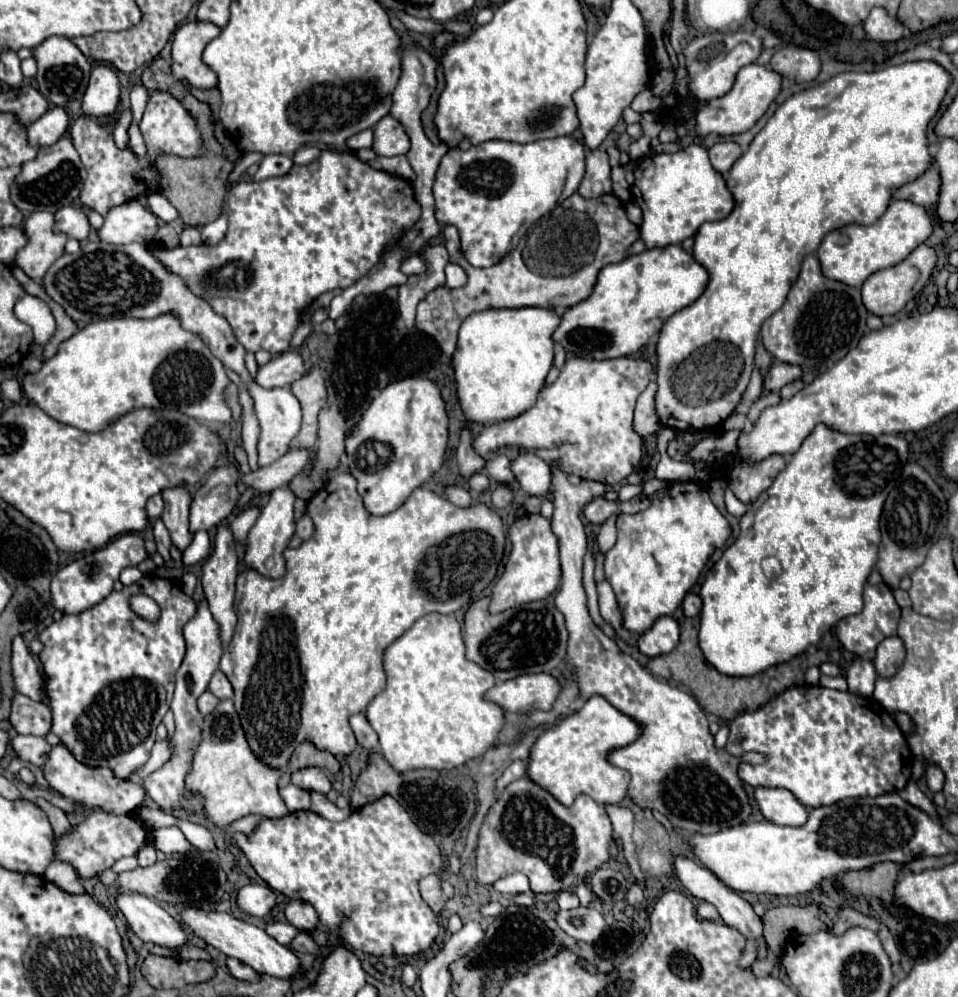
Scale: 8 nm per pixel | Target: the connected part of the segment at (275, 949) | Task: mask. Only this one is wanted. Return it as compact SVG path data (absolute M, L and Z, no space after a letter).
M179 906L177 910L179 910L179 916L181 916L181 922L195 936L205 940L205 944L217 948L225 956L231 956L231 958L237 958L237 960L249 964L255 972L277 976L277 978L289 978L289 976L295 976L295 974L301 972L297 956L287 946L283 946L277 940L273 940L271 936L267 936L265 930L261 930L261 928L249 924L249 922L243 922L243 920L239 920L239 918L227 914L227 912L217 912L217 910L205 912L205 910L195 908L195 906L189 906L189 908Z

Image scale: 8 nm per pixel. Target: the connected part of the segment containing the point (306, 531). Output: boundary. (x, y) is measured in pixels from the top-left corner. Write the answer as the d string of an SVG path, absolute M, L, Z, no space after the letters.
M305 514L305 516L297 522L297 536L299 536L301 540L307 540L311 534L313 534L313 522L311 522L311 518Z

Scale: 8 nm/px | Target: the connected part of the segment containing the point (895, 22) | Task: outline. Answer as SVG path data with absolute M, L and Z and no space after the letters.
M873 8L863 28L877 42L895 42L903 36L903 30L905 30L903 22L899 18L889 16L885 8Z

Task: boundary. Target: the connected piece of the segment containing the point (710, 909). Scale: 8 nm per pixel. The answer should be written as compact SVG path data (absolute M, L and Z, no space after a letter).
M701 902L701 904L697 906L697 914L699 914L701 918L705 918L705 920L719 920L717 908L715 908L713 904L709 904L709 902Z

